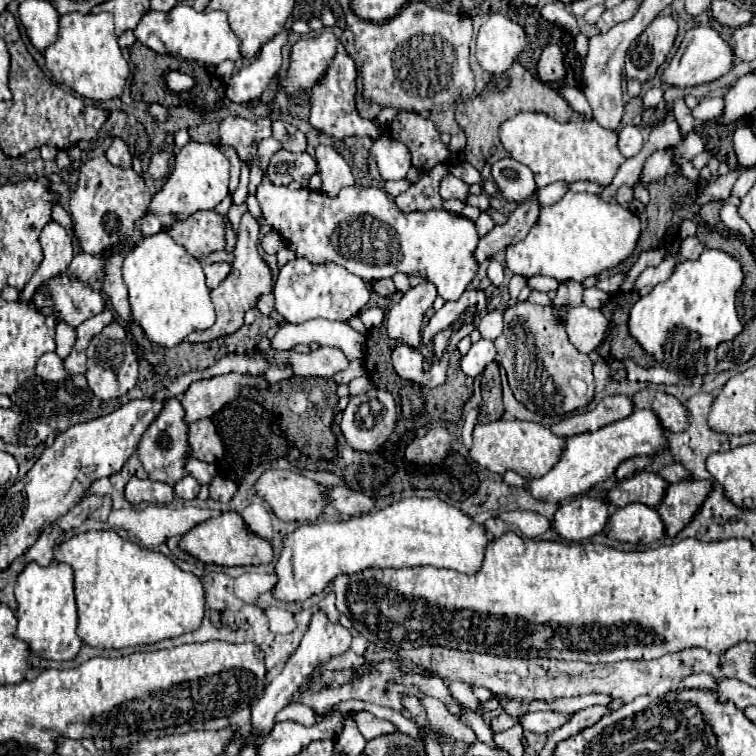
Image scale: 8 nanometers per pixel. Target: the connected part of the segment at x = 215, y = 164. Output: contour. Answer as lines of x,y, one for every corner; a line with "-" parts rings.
186,143
176,155
176,167
170,179
164,183
160,193
156,193
150,201
148,215
140,219
136,225
142,229
142,235
156,235
162,227
172,225
174,217
186,219
200,209
214,209
228,195
228,177
230,177
230,161
222,155
222,151
212,143

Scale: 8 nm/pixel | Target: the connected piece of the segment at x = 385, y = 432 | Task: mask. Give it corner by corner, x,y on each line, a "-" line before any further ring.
372,387
364,395
350,397
350,403
344,409
344,417
342,417
340,429
342,429
342,435
344,435
346,443
352,449
364,451
364,453
376,453
388,441
388,437
392,435
397,419
398,413
394,397
386,389

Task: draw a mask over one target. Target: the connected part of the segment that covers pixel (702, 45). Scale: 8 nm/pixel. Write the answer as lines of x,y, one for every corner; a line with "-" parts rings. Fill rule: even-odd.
694,27
686,33
684,41
680,43
680,49
666,65
662,73
662,83
678,89
690,89
690,87
712,83
730,71
732,59
734,59
732,47
712,27

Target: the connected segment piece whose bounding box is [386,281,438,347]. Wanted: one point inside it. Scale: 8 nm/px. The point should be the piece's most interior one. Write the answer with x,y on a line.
404,320

